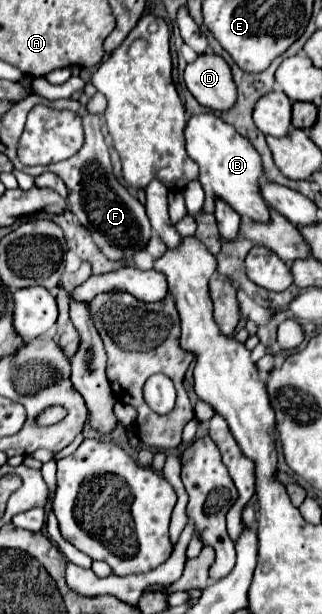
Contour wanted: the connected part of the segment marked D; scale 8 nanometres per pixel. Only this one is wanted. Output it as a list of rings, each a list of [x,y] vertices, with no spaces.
[[[202,53],[184,69],[184,83],[204,107],[226,111],[236,101],[236,85],[228,63],[216,53]]]

